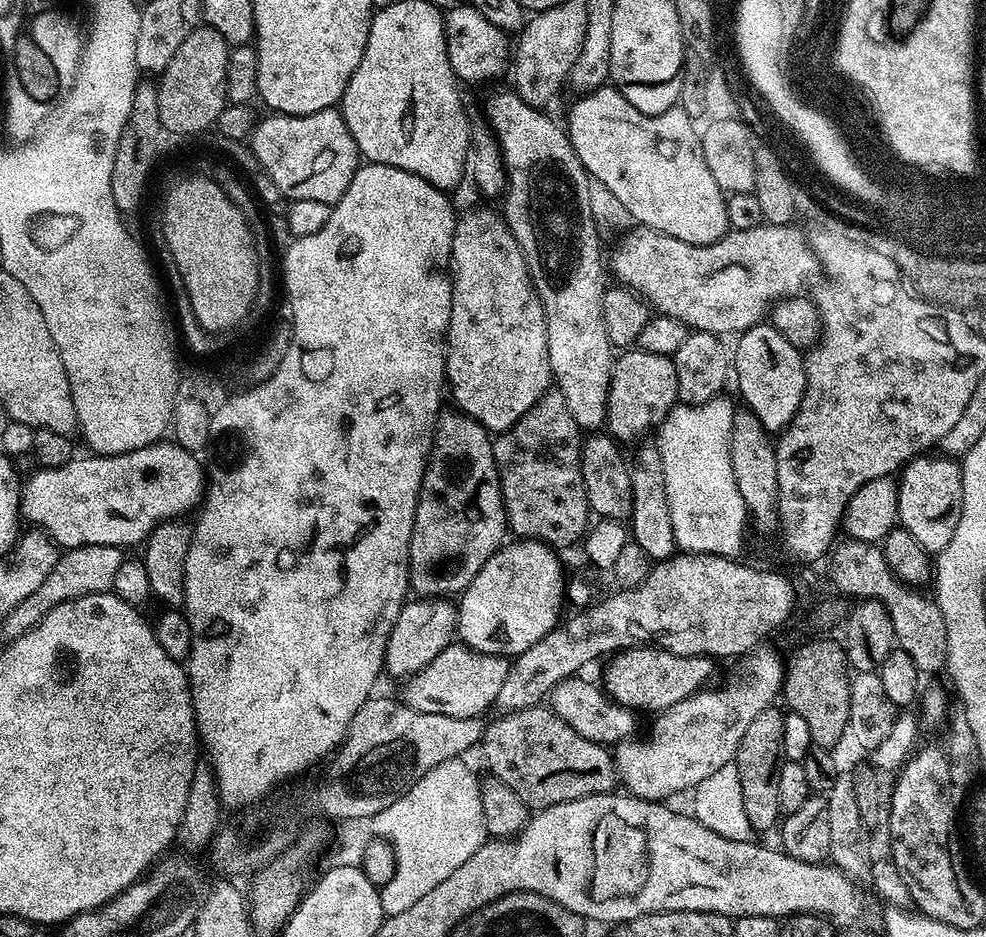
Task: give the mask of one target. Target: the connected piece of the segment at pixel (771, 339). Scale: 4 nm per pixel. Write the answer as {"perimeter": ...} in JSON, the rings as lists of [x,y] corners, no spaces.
{"perimeter":[[[761,322],[745,332],[739,333],[740,340],[734,344],[734,384],[740,387],[743,407],[753,412],[770,434],[779,434],[800,408],[806,390],[805,357],[801,349],[795,348],[771,323]]]}

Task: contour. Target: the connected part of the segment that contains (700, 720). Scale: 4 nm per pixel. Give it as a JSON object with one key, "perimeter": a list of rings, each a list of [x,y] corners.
{"perimeter":[[[768,646],[757,647],[743,657],[744,677],[741,680],[736,680],[733,684],[724,684],[713,692],[698,691],[690,698],[667,708],[662,716],[664,721],[661,722],[656,736],[650,737],[649,740],[629,738],[615,745],[616,775],[619,783],[628,787],[625,789],[631,795],[643,800],[664,802],[675,792],[695,789],[696,784],[702,782],[702,778],[710,778],[714,770],[719,770],[722,766],[735,761],[738,742],[742,742],[742,734],[746,734],[746,726],[750,726],[750,722],[754,722],[754,718],[758,718],[758,714],[762,714],[762,710],[775,701],[772,700],[775,696],[777,699],[781,695],[784,686],[785,661],[782,656],[780,660],[778,653],[764,647]]]}

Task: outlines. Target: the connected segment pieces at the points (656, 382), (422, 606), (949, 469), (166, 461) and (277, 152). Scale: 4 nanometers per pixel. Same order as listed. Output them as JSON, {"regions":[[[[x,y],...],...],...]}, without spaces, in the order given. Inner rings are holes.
{"regions":[[[[638,346],[615,357],[609,382],[606,428],[617,441],[645,439],[644,432],[659,429],[660,423],[678,403],[678,374],[671,356],[650,354]]],[[[412,598],[405,603],[390,630],[390,638],[384,651],[384,666],[387,675],[407,678],[418,674],[442,650],[446,650],[457,639],[457,605],[448,598]]],[[[919,454],[903,465],[898,476],[898,524],[929,554],[946,550],[962,514],[962,464],[948,454]]],[[[157,442],[138,450],[123,452],[117,456],[87,454],[66,462],[66,466],[40,468],[23,481],[20,493],[20,514],[29,525],[35,526],[61,549],[81,548],[87,544],[114,546],[125,550],[131,544],[143,545],[149,534],[165,520],[187,517],[192,507],[203,501],[206,495],[206,476],[199,464],[197,453],[187,452],[175,442]]],[[[336,108],[318,110],[305,116],[268,114],[265,120],[255,121],[250,132],[250,147],[256,156],[257,165],[261,169],[264,167],[263,175],[272,179],[289,201],[314,198],[314,202],[326,202],[329,206],[335,204],[342,194],[346,194],[346,186],[350,186],[356,169],[362,163],[360,151],[346,126],[344,116]]]]}

